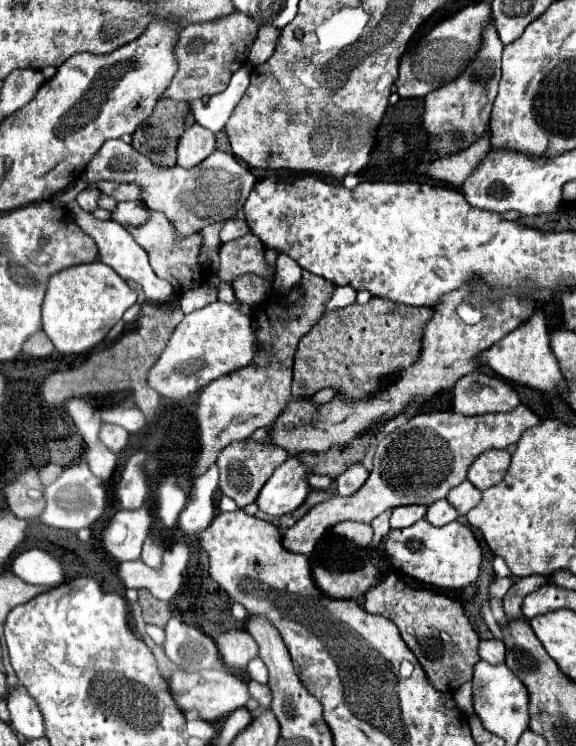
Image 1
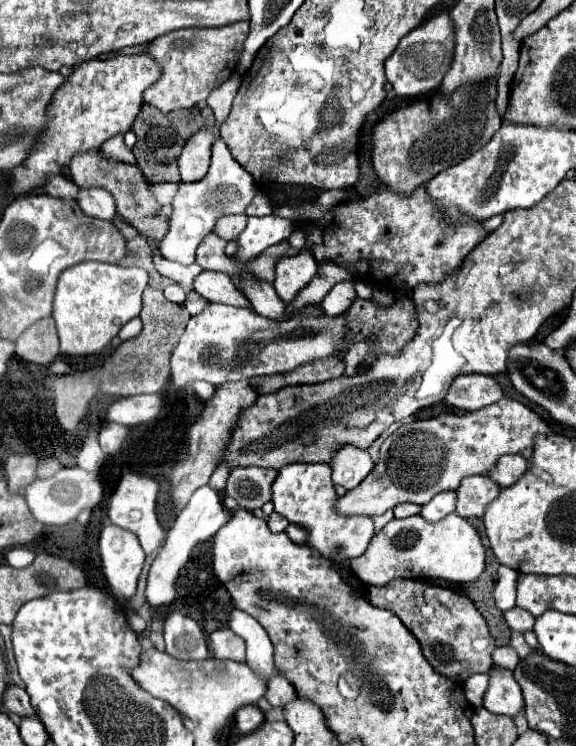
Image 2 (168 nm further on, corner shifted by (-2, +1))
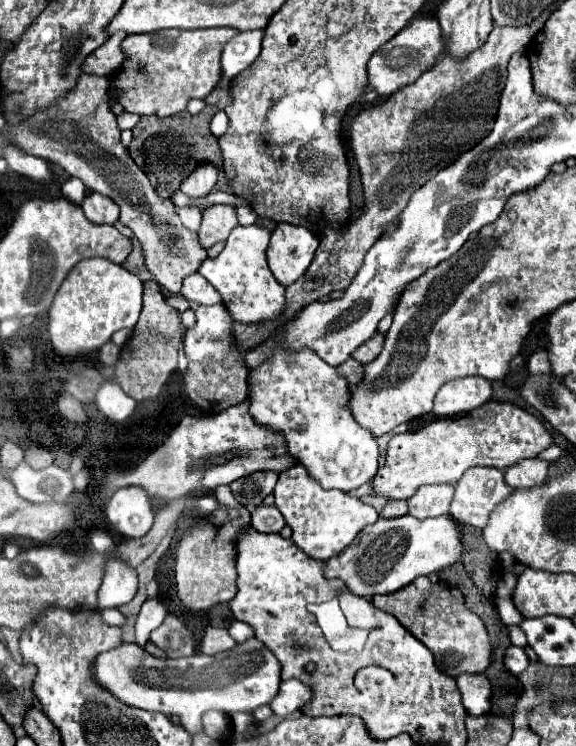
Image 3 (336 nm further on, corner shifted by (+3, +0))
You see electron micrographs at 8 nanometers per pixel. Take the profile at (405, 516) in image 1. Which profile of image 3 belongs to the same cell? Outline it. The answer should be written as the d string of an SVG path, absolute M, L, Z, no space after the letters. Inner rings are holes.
M390 500L382 510L382 518L400 518L404 514L408 514L408 506L404 500Z

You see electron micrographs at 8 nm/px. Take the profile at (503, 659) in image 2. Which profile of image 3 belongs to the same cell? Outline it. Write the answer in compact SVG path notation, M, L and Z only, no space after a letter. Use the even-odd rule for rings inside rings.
M508 646L506 656L504 656L504 666L512 672L512 674L520 674L526 666L528 666L528 656L522 648L518 646Z

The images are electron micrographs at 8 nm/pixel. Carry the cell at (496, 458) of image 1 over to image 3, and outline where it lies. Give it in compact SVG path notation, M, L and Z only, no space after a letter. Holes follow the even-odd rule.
M526 458L504 470L504 482L512 488L538 486L538 484L544 484L546 478L548 478L548 462L538 460L538 458L534 460Z

